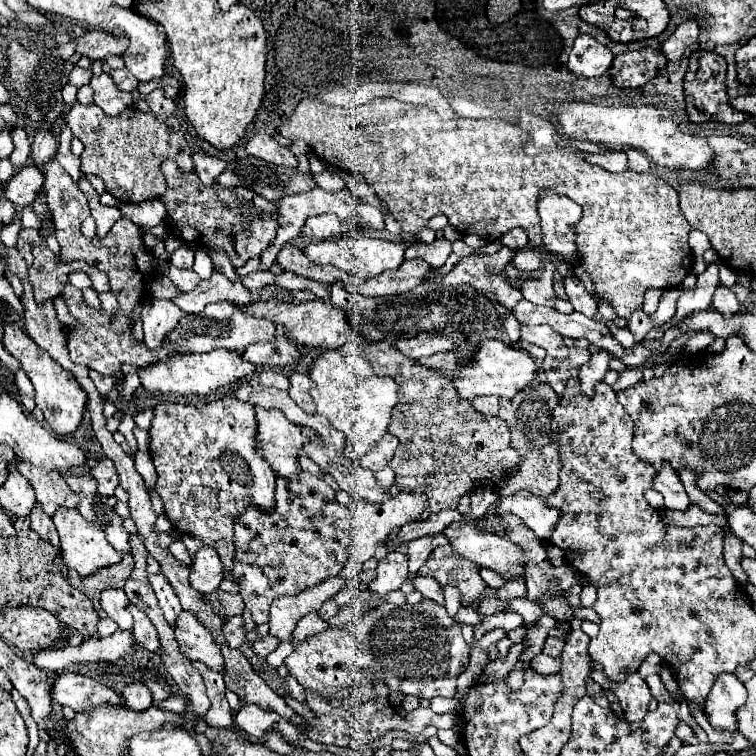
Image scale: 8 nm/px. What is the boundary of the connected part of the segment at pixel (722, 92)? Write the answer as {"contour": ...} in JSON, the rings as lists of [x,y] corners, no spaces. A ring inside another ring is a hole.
{"contour":[[[694,51],[690,55],[690,65],[684,75],[684,97],[686,97],[686,111],[692,123],[704,123],[704,121],[720,121],[720,123],[742,123],[748,121],[748,113],[740,113],[736,109],[730,109],[726,85],[726,59],[710,53],[710,51]]]}

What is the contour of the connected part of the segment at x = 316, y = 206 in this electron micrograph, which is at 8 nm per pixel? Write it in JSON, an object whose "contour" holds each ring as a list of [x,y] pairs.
{"contour":[[[314,187],[314,189],[306,191],[306,193],[294,193],[294,195],[282,197],[282,199],[276,203],[276,215],[274,215],[274,217],[278,219],[280,229],[278,229],[278,235],[276,235],[276,239],[272,241],[272,245],[270,245],[268,249],[264,249],[262,255],[260,255],[260,271],[268,271],[268,269],[270,269],[270,265],[276,261],[276,255],[278,255],[278,251],[282,249],[284,243],[288,243],[290,239],[302,235],[302,227],[304,227],[304,223],[306,223],[308,217],[322,215],[322,213],[334,213],[334,215],[338,215],[340,219],[356,217],[356,219],[360,221],[360,217],[356,215],[356,207],[358,207],[358,205],[360,205],[360,201],[358,201],[356,197],[352,197],[352,193],[350,193],[348,189],[338,191],[338,193],[328,193],[328,191],[320,189],[320,187]]]}

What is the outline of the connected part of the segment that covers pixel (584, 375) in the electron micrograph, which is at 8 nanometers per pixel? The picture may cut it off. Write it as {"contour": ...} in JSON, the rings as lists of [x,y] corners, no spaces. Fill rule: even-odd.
{"contour":[[[604,353],[604,355],[592,355],[592,359],[580,367],[580,393],[584,397],[592,397],[594,395],[594,389],[596,389],[596,383],[600,383],[604,379],[604,375],[608,373],[608,363],[610,363],[610,355]]]}

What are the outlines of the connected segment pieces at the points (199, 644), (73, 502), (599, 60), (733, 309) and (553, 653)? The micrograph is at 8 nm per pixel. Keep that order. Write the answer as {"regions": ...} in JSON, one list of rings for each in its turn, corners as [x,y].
{"regions":[[[[182,611],[176,621],[174,633],[180,649],[186,653],[188,659],[202,661],[210,669],[224,669],[224,657],[220,653],[220,647],[210,637],[210,631],[198,623],[194,613]]],[[[20,461],[18,471],[30,481],[32,489],[36,491],[36,501],[50,517],[54,517],[60,507],[72,509],[80,505],[80,497],[66,485],[60,473],[52,473],[42,467],[32,467],[26,461]]],[[[578,35],[568,59],[568,71],[580,77],[598,77],[608,71],[614,55],[590,35]]],[[[718,287],[714,297],[712,297],[712,309],[716,309],[724,317],[730,317],[730,315],[740,311],[740,303],[738,303],[738,299],[736,299],[732,289]]],[[[548,637],[542,651],[544,651],[548,657],[558,659],[560,653],[562,653],[562,647],[564,647],[564,641],[562,641],[562,639],[558,639],[558,637]]]]}

